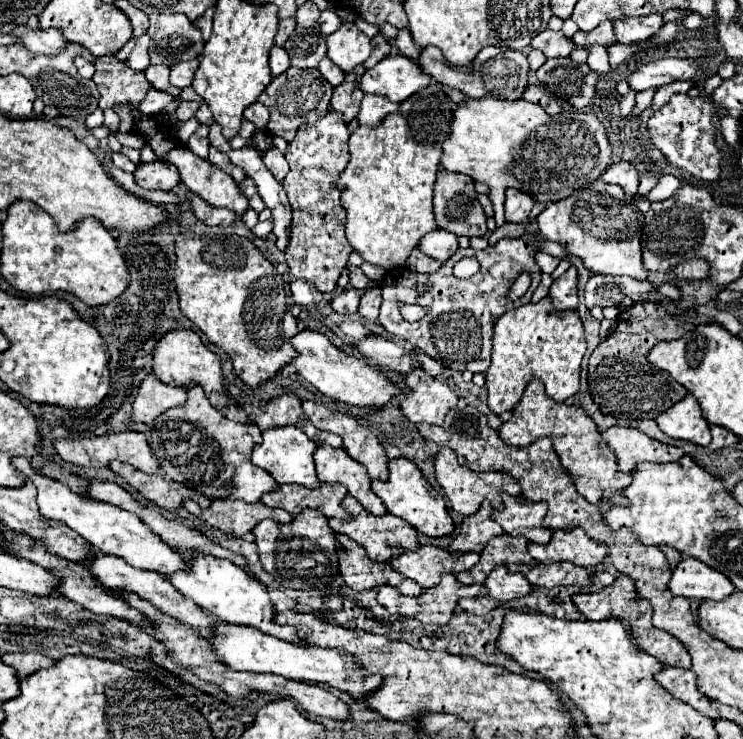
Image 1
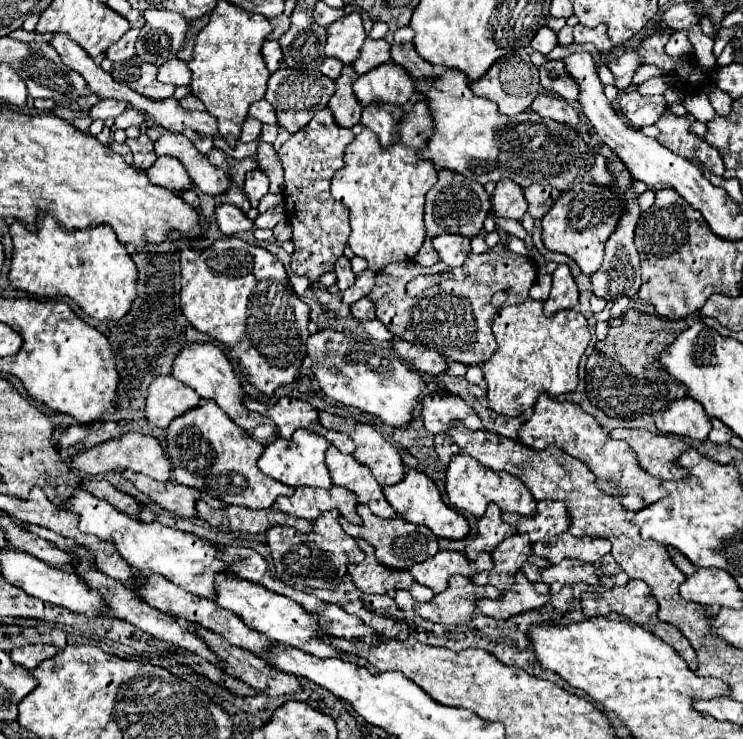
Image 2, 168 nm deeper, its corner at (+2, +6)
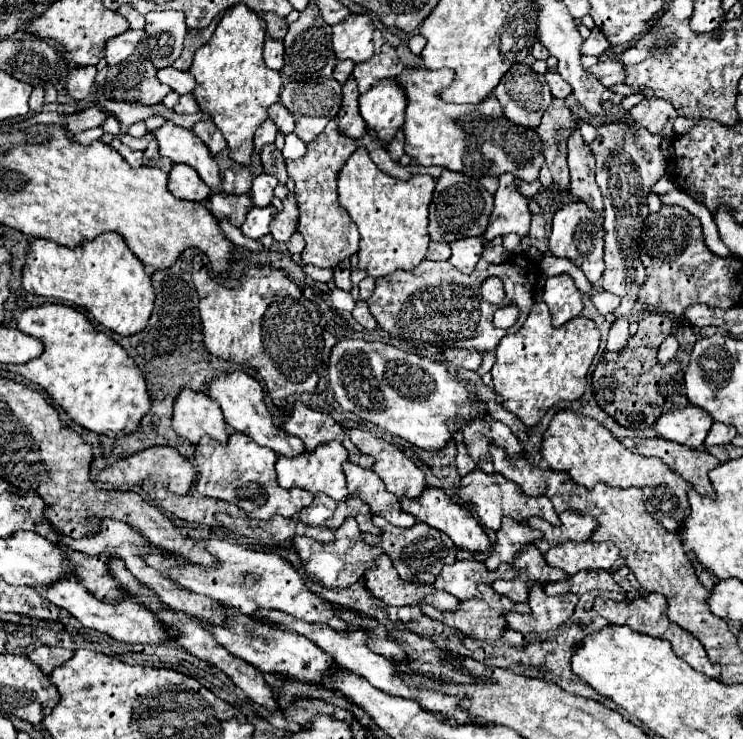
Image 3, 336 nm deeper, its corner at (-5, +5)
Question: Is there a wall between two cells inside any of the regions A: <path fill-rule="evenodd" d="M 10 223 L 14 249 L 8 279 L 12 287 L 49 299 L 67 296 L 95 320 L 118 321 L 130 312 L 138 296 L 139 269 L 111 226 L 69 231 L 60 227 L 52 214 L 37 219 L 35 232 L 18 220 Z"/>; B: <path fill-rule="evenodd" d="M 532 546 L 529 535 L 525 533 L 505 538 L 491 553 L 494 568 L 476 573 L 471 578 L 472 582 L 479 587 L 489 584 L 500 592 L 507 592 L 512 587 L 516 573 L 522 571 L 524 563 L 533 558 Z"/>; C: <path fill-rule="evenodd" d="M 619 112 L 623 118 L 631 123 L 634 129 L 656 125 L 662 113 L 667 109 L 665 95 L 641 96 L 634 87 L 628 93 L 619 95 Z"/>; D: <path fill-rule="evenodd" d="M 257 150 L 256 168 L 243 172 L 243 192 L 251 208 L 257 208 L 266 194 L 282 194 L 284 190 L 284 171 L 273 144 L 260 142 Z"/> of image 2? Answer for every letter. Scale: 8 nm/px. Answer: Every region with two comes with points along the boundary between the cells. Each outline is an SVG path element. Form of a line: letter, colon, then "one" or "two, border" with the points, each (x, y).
A: one
B: one
C: one
D: two, border (256, 168), (268, 178), (269, 192)

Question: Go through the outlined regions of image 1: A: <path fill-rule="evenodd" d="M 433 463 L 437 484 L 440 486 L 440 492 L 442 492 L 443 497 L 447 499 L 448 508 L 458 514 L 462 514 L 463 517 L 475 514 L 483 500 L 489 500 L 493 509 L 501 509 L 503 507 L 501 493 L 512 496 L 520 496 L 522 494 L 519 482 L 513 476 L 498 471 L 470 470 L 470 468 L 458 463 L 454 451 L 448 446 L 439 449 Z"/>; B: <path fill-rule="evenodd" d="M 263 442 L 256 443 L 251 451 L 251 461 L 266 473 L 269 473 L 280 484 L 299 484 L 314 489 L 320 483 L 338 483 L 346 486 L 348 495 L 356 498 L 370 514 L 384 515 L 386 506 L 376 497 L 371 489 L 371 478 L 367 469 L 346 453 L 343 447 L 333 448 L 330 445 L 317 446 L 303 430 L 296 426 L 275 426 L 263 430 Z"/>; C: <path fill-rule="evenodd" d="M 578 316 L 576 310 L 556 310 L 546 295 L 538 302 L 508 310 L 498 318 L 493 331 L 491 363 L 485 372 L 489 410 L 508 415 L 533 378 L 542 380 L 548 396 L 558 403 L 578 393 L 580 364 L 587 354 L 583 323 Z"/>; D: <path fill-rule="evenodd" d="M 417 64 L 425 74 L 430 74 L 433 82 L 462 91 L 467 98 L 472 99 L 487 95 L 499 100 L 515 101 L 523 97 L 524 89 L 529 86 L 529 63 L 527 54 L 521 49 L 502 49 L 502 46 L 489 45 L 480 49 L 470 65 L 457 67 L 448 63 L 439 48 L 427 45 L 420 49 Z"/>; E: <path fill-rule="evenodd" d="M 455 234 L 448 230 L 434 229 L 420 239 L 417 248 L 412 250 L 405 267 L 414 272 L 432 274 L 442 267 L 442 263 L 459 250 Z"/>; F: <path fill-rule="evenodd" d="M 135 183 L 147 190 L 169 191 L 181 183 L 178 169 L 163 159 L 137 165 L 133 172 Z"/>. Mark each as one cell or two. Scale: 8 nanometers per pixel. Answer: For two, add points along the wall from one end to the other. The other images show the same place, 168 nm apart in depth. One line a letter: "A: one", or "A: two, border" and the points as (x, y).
A: one
B: two, border (317, 446), (312, 453), (312, 459), (315, 474), (321, 482)
C: one
D: one
E: two, border (417, 248), (435, 257), (441, 263)
F: one

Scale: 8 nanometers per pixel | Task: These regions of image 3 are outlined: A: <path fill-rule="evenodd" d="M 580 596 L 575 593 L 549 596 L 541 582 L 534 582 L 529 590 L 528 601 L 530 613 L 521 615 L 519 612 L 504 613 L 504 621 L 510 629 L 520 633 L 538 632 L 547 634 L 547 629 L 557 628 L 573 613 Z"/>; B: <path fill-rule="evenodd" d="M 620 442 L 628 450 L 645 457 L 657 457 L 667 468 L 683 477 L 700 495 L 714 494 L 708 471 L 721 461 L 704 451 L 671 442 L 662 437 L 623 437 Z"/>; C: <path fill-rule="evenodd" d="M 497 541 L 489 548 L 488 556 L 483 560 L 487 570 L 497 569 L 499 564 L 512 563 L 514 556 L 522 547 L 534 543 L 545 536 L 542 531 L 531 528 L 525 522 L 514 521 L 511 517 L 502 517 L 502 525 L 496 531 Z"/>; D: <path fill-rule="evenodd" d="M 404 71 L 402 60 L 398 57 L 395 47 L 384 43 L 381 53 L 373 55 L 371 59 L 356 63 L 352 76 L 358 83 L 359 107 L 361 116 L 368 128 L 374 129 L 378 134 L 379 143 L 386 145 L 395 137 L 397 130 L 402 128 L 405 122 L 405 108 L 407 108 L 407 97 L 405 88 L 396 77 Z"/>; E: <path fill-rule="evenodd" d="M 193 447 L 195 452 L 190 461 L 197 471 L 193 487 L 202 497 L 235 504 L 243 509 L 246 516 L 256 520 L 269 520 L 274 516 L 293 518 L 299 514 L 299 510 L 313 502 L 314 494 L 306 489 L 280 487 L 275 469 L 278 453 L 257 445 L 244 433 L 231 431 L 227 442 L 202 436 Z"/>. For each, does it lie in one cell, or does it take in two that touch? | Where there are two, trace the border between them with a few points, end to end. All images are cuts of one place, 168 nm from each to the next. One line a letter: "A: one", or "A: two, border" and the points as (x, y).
A: one
B: one
C: one
D: two, border (396, 78), (379, 79), (367, 90), (360, 93)
E: one

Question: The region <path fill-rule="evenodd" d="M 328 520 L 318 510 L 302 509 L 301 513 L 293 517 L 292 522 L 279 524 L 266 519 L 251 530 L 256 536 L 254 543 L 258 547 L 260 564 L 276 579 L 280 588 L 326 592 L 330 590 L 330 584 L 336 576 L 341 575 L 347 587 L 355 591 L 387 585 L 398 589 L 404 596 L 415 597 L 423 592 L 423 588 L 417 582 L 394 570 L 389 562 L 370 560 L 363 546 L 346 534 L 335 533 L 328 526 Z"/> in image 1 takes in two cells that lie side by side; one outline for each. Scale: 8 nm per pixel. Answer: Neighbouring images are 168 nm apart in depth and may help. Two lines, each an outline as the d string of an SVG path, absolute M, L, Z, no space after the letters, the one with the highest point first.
M302 509L292 522L279 524L266 519L251 530L256 536L254 543L258 547L260 564L276 579L280 588L323 592L330 590L330 584L339 576L339 565L335 532L328 526L328 520L318 510Z
M335 533L339 575L347 587L361 591L387 585L398 589L404 596L415 597L423 592L417 582L394 570L389 562L373 562L363 546L346 534Z

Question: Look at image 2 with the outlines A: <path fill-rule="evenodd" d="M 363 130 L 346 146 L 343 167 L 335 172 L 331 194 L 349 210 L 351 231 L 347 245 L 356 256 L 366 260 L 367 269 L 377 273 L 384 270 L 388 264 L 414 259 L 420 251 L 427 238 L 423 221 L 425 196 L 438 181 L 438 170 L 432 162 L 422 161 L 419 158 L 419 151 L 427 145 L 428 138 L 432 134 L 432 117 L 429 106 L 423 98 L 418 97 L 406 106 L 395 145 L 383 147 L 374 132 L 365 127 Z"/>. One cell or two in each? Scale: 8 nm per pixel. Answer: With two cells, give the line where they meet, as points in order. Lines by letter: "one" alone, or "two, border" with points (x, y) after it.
A: one

